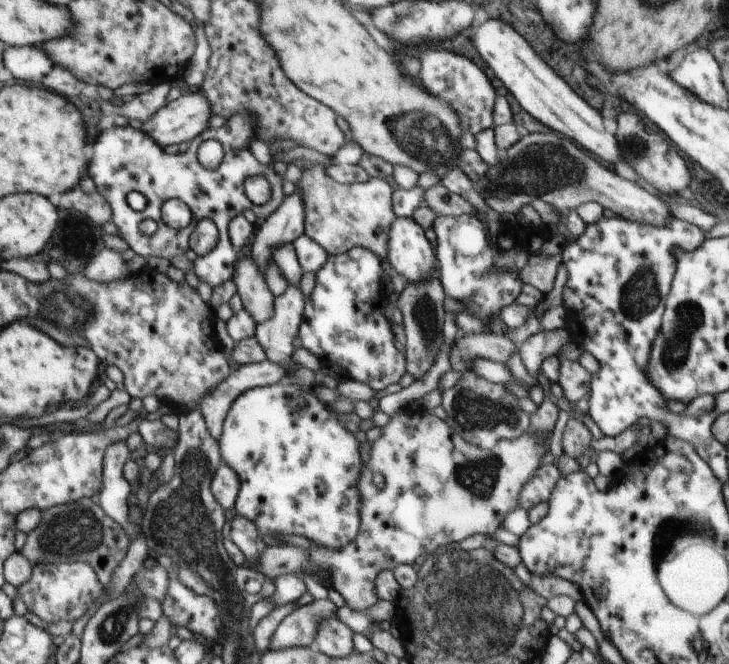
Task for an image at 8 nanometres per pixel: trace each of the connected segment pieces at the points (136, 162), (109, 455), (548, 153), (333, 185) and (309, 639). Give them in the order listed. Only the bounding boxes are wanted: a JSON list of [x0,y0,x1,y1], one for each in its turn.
[[91,113,285,287],[98,440,141,542],[475,132,671,227],[295,162,395,258],[268,599,336,648]]

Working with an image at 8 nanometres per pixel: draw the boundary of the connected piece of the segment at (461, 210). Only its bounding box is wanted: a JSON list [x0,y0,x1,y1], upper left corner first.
[421,182,474,217]

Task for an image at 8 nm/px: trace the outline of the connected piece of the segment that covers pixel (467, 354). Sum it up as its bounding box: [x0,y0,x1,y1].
[448,332,517,374]

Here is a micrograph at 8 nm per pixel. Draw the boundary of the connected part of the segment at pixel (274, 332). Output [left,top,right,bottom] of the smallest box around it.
[255,284,304,382]

